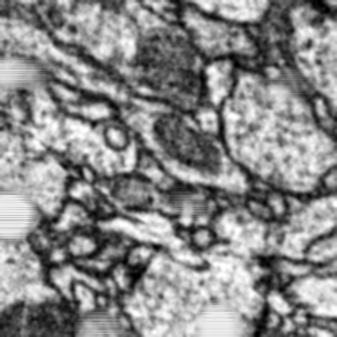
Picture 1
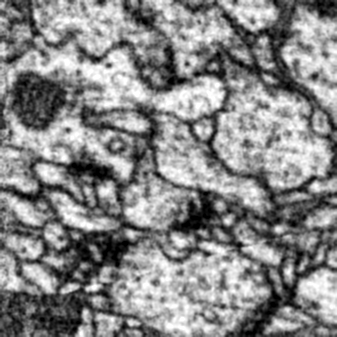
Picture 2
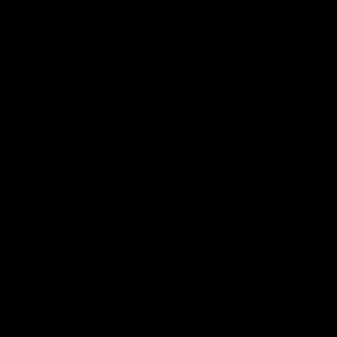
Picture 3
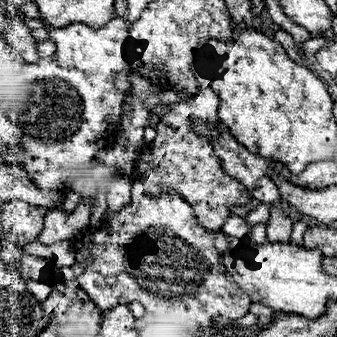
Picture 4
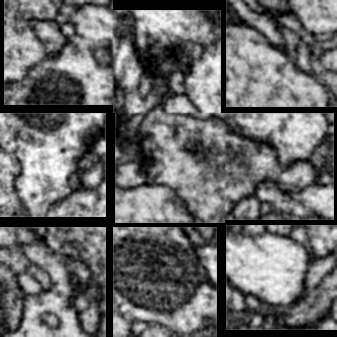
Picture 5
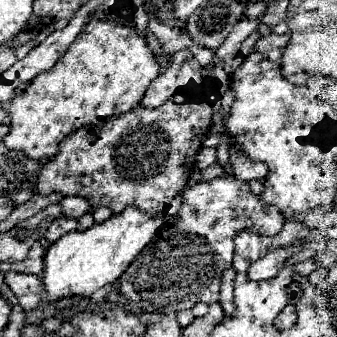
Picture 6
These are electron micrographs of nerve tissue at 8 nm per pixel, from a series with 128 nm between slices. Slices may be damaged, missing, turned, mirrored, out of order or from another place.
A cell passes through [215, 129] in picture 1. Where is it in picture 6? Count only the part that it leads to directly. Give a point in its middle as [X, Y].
[183, 75]

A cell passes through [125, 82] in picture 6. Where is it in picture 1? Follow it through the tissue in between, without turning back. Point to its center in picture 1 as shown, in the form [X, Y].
[270, 131]

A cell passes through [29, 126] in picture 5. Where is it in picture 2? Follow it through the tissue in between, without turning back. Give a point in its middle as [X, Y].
[50, 88]

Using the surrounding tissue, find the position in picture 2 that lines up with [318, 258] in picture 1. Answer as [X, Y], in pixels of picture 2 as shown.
[336, 260]

